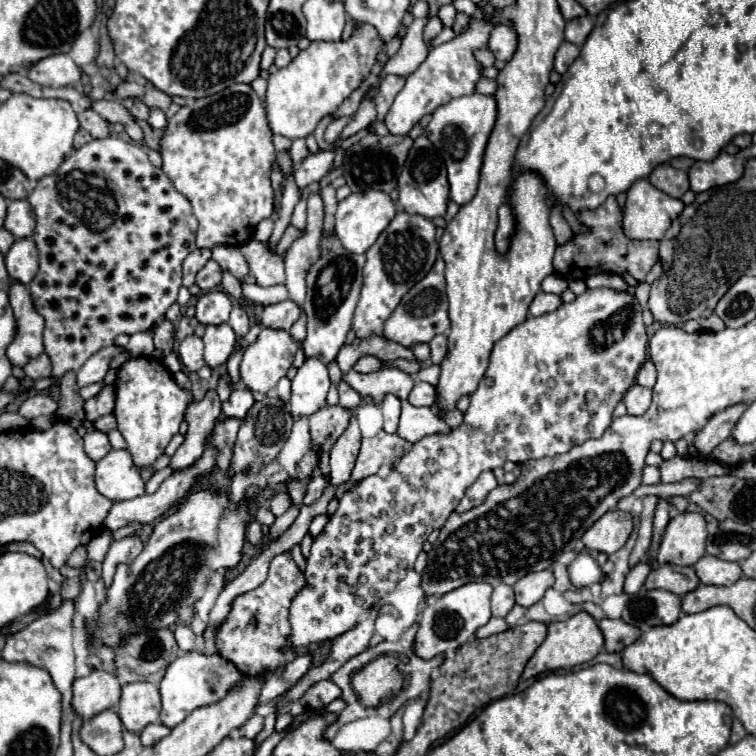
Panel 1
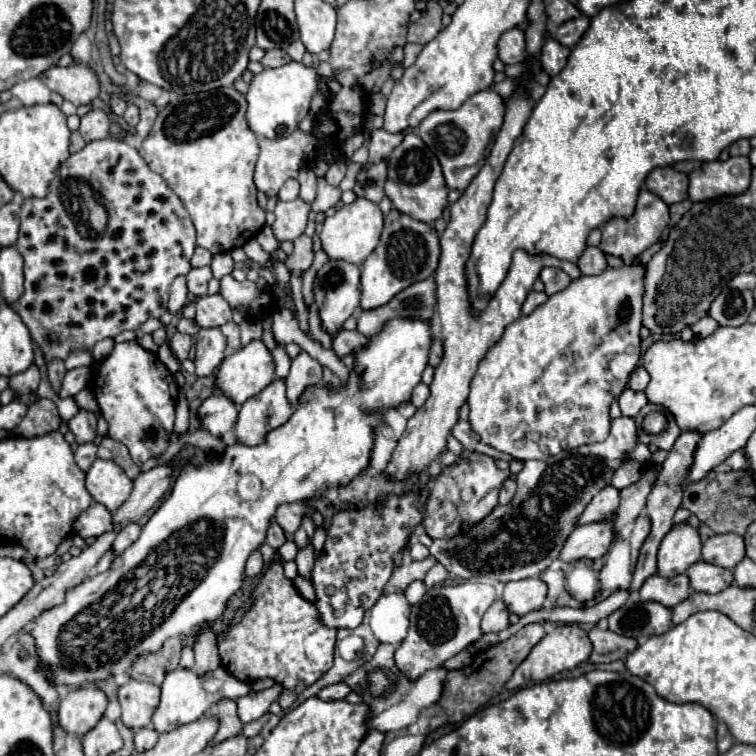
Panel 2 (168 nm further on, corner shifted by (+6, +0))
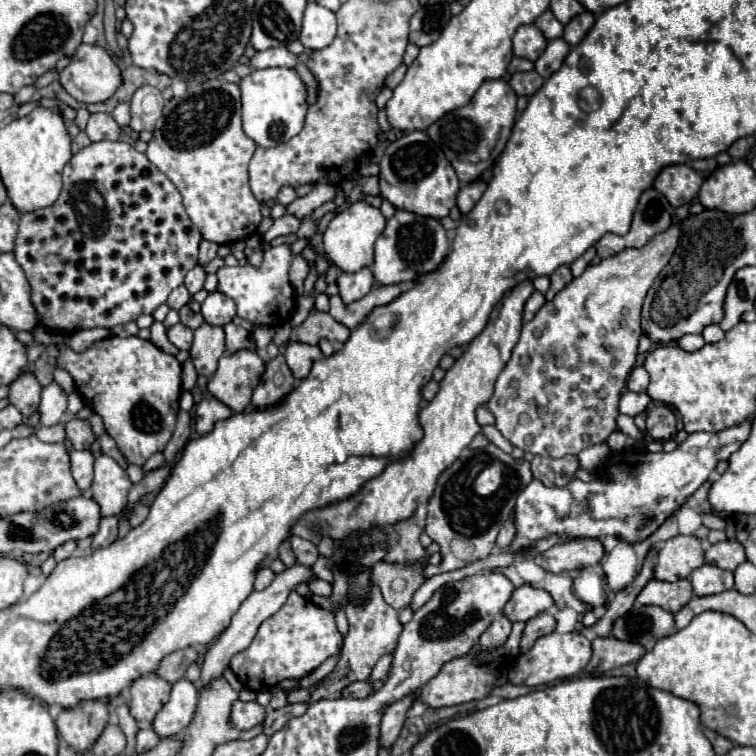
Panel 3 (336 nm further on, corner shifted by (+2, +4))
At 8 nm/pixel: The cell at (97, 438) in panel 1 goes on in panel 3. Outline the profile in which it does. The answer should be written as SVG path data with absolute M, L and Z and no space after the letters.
M72 450L70 452L70 468L72 468L72 476L76 480L76 484L80 486L80 490L88 490L92 484L92 476L94 476L94 454L90 450Z

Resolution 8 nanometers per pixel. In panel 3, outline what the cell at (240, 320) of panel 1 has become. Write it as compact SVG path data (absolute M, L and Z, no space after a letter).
M230 322L230 324L224 326L224 332L226 332L226 350L228 352L236 352L240 348L256 350L256 344L252 340L252 334L246 328Z

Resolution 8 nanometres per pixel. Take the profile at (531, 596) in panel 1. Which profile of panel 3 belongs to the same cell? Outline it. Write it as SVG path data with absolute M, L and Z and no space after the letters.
M522 584L522 586L514 588L510 600L504 606L504 614L512 622L516 622L516 620L526 622L526 620L538 616L540 612L546 612L552 606L554 606L554 600L546 590L534 588L530 584Z

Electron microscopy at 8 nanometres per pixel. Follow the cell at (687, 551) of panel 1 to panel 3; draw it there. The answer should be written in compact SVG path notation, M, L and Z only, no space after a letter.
M674 536L660 544L654 578L674 582L704 564L704 550L696 536Z

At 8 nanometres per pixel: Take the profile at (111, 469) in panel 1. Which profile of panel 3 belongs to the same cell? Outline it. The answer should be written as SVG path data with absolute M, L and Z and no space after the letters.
M102 454L94 462L92 496L100 504L102 516L120 514L128 504L128 490L132 482L126 470L110 456Z

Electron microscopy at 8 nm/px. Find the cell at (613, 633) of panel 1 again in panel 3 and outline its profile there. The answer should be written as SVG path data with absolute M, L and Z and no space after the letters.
M596 636L592 640L592 660L586 666L586 672L590 674L604 674L612 668L634 664L642 658L646 652L642 644L638 642L624 642L614 636Z

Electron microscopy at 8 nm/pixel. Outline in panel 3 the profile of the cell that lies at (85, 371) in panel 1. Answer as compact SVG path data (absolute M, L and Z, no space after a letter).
M56 382L44 386L42 402L38 406L42 426L54 426L60 422L60 416L66 412L66 398L68 398L68 394Z

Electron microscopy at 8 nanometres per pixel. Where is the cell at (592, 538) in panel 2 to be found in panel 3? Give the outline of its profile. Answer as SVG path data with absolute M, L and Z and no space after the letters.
M598 538L562 540L538 556L538 564L550 572L566 572L586 566L596 566L604 556L604 546Z

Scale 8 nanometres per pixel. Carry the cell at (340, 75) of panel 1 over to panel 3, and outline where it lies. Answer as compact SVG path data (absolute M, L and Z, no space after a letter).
M264 68L252 70L240 82L242 88L242 122L244 132L264 148L278 146L294 138L302 126L306 108L306 86L294 68Z

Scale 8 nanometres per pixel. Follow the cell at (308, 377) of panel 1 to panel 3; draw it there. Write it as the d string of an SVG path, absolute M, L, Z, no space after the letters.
M302 342L290 344L286 348L284 356L286 356L286 362L288 362L296 380L304 380L310 374L312 364L324 358L318 346L310 346L310 344L302 344Z

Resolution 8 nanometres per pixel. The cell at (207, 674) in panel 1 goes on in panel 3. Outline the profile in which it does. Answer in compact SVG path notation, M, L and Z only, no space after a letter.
M182 678L172 684L170 700L162 706L162 710L154 718L154 730L160 738L180 734L188 728L198 704L198 690L196 686Z

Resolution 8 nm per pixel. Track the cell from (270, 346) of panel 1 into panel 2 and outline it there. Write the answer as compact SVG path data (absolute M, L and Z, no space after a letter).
M254 340L224 358L216 372L214 386L236 406L256 396L274 380L274 360L262 340Z

